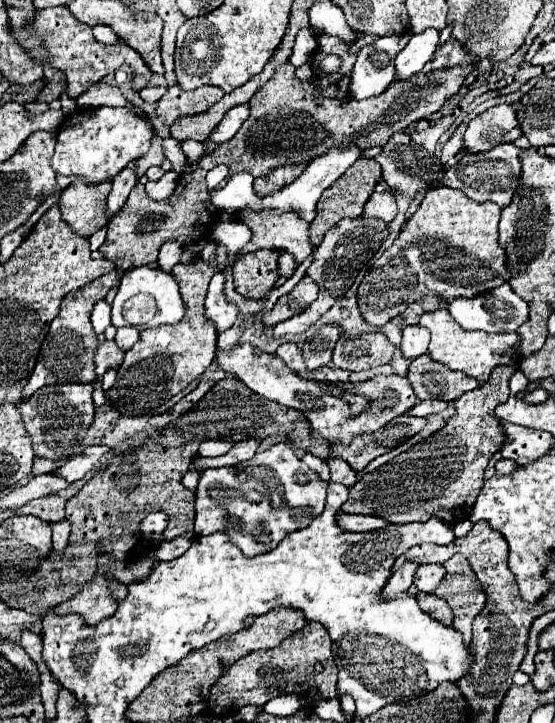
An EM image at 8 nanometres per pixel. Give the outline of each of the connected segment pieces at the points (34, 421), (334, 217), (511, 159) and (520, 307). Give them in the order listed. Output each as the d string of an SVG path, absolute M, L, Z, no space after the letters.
M60 384L58 388L42 388L18 404L36 456L48 460L66 460L74 450L78 450L94 422L92 390L92 384Z
M360 156L330 188L324 190L324 194L320 198L320 206L318 206L316 218L310 222L310 244L312 246L318 246L322 236L326 234L326 230L330 230L342 218L358 218L362 214L362 208L364 208L366 200L370 198L380 174L382 172L380 172L380 166L378 166L376 160Z
M500 144L492 150L486 152L478 152L478 154L466 154L458 160L456 166L452 166L446 176L444 176L444 184L456 190L462 190L468 198L476 200L476 202L494 202L500 208L506 208L508 202L512 202L512 196L518 188L520 182L520 172L522 172L522 164L520 164L520 152L524 152L522 148L516 148L514 144Z
M502 284L494 290L478 294L474 298L454 298L448 304L450 316L464 328L464 330L482 330L482 332L514 332L520 324L528 320L528 304L512 292L508 284Z

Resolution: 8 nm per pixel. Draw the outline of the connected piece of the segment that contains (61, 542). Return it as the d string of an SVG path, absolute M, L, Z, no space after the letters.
M64 520L64 522L60 522L60 524L50 522L48 526L52 528L52 546L54 546L52 550L54 550L54 552L62 552L62 550L66 548L68 536L70 536L70 524L68 524L68 520Z

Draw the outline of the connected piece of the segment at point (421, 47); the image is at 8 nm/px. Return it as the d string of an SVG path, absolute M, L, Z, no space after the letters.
M430 28L422 34L412 34L408 44L398 52L394 64L396 64L396 80L408 80L410 76L418 74L424 64L432 58L432 54L438 48L438 36L440 32Z

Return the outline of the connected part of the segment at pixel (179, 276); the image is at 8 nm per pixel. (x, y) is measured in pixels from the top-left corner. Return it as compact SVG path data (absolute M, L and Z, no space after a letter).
M218 246L218 268L210 268L202 260L190 264L176 264L172 276L180 286L180 294L186 304L186 316L176 326L160 326L154 330L142 330L138 342L126 352L124 362L116 372L116 384L106 390L106 400L120 414L148 414L182 392L192 380L196 380L214 360L216 354L216 330L204 318L204 296L210 278L226 264L226 250Z

